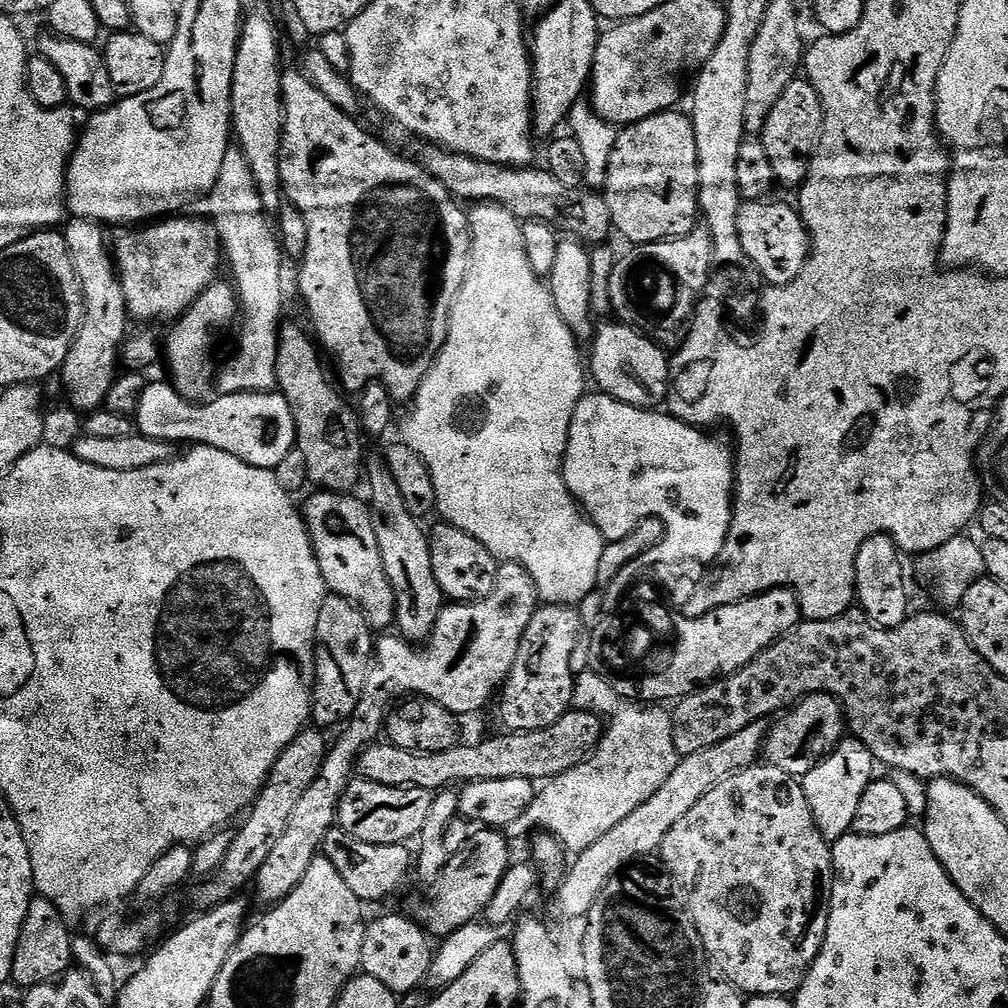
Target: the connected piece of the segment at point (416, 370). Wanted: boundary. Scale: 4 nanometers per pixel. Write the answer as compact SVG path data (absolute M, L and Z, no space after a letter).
M285 71L281 75L280 97L284 99L284 133L280 139L280 177L282 192L287 203L294 205L302 214L302 218L306 218L306 252L303 260L299 261L298 268L300 268L300 296L308 307L309 318L312 319L311 331L319 347L321 349L324 347L328 351L329 358L336 363L336 372L341 380L339 383L345 393L359 394L370 382L379 382L392 396L393 401L411 401L425 374L432 369L436 355L440 353L446 342L452 303L454 298L458 298L458 290L462 290L462 282L466 278L472 249L472 229L468 227L468 212L460 209L461 205L457 203L452 193L446 191L442 182L434 179L415 159L407 160L406 157L391 152L378 137L371 136L364 128L359 128L356 125L357 121L342 110L338 110L338 106L334 106L334 102L330 102L326 94L319 92L306 79L303 72Z

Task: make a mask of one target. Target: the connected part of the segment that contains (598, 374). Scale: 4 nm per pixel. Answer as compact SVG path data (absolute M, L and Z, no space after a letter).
M619 322L604 324L595 329L591 337L592 364L590 360L590 376L596 379L595 387L607 396L613 396L618 402L626 402L635 408L656 410L667 401L670 387L670 356L663 352L652 340L647 340L643 331Z

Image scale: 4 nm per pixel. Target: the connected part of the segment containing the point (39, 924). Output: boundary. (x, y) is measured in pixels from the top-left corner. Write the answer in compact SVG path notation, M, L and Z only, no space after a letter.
M34 898L30 902L30 910L26 914L26 922L20 931L20 941L16 947L16 957L12 960L11 983L13 985L17 984L21 990L27 990L39 984L51 984L53 980L60 979L65 972L73 967L72 939L74 932L68 929L68 927L70 927L69 921L58 910L58 906L54 906L54 902L43 898Z

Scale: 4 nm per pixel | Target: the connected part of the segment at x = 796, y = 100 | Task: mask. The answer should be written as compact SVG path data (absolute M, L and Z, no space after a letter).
M804 78L792 80L790 86L782 90L782 98L774 102L774 110L770 110L770 118L766 118L764 131L758 137L764 143L766 158L779 183L803 184L808 173L808 161L812 159L816 143L820 140L823 121L824 107L814 86Z

